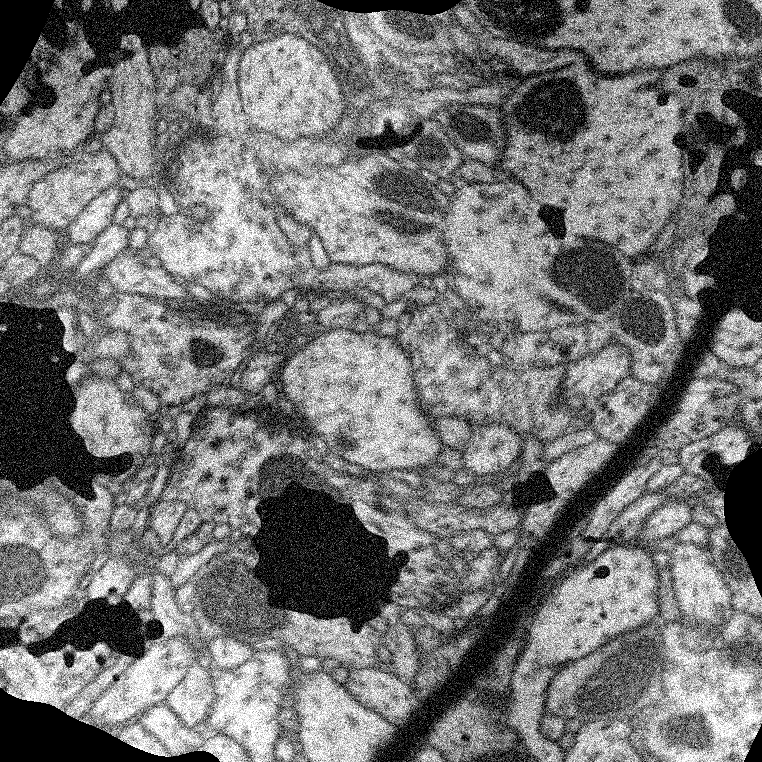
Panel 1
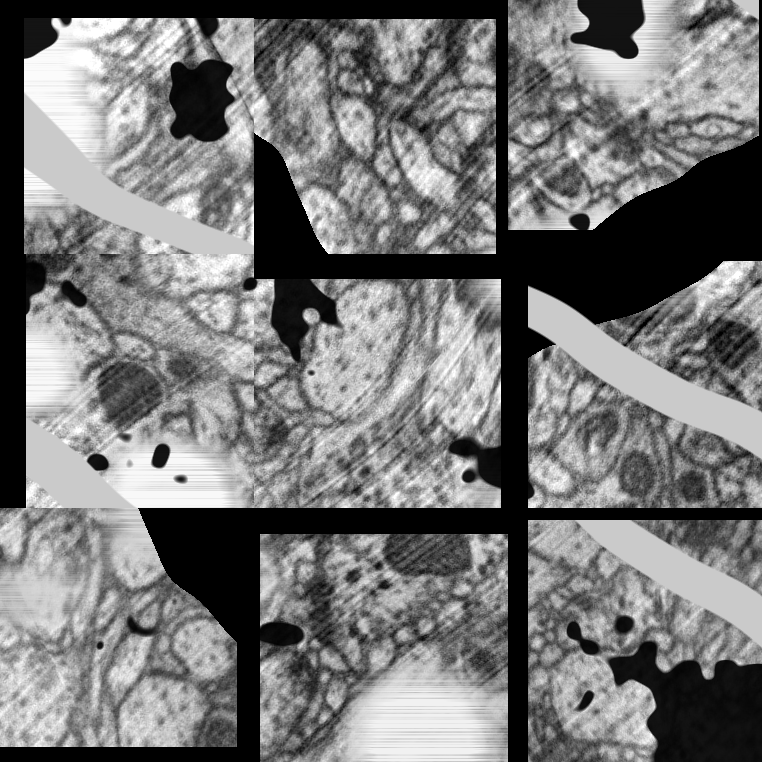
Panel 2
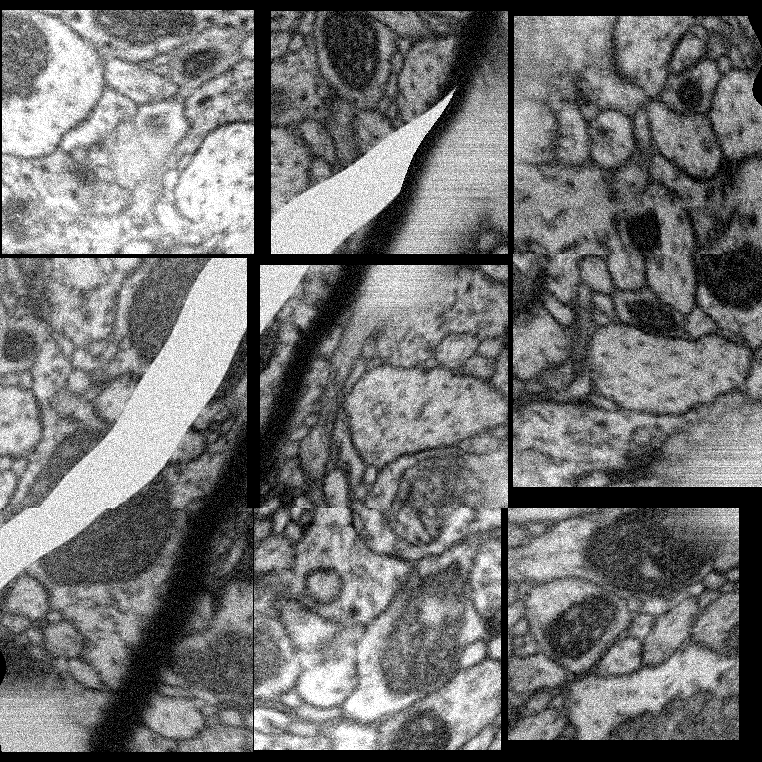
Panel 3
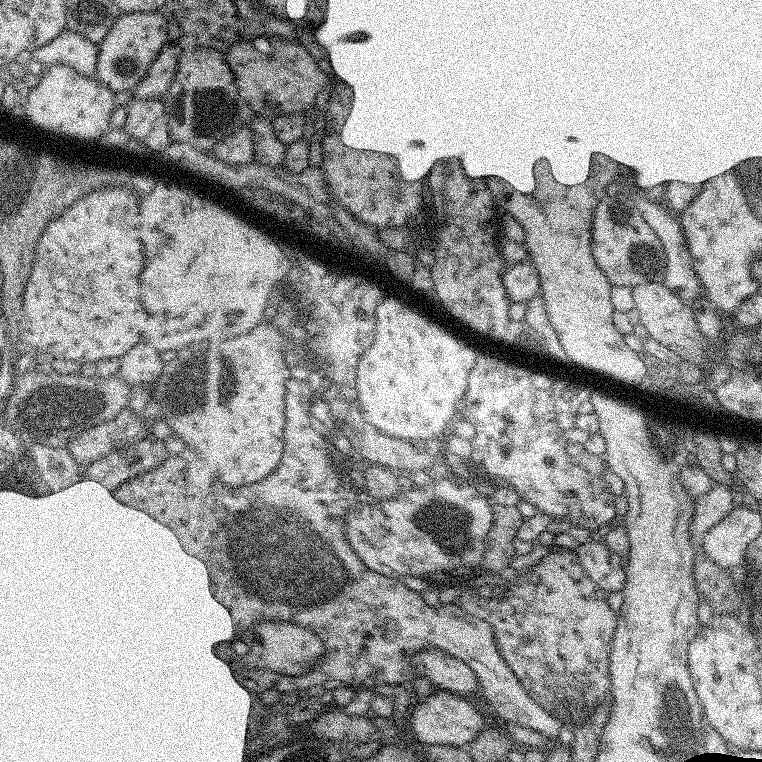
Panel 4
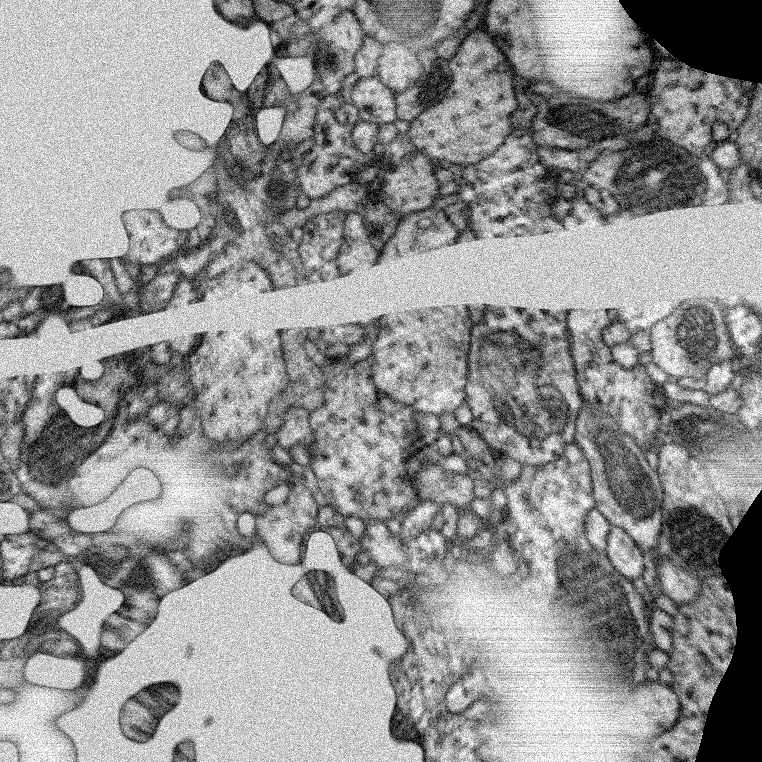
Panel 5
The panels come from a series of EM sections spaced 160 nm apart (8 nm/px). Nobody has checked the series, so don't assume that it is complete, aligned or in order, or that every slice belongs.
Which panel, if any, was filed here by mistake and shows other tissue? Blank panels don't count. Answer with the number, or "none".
none

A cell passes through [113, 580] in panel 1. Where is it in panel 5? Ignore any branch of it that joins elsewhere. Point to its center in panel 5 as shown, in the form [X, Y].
[656, 709]

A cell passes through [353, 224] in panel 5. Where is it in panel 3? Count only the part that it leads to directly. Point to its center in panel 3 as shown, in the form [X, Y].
[452, 353]

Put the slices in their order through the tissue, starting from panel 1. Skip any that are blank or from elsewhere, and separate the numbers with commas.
1, 2, 4, 3, 5

